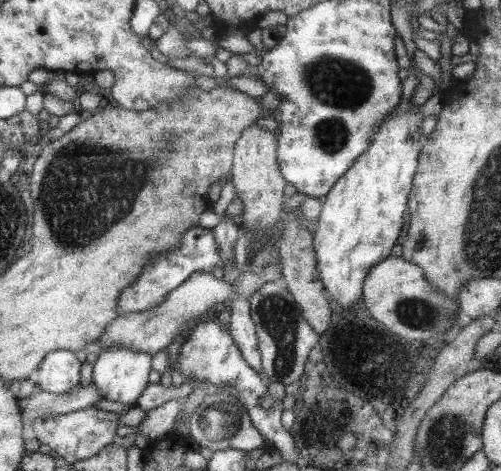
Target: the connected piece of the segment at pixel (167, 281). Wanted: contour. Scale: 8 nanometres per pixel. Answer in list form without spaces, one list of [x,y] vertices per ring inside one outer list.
[[[200,226],[190,228],[181,241],[181,246],[171,252],[154,256],[148,263],[144,264],[144,270],[137,280],[130,284],[118,297],[116,313],[126,315],[136,312],[150,311],[160,305],[166,296],[180,287],[195,272],[211,273],[214,268],[224,271],[224,261],[220,257],[220,250],[215,241],[212,229],[201,228]]]

